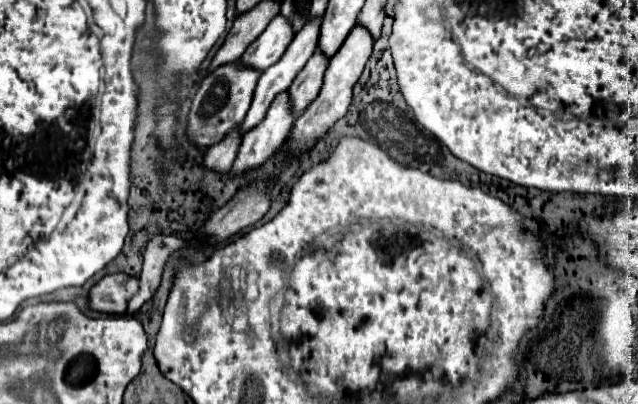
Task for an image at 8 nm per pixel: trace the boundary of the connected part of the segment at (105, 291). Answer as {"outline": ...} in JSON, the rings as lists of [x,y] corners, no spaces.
{"outline":[[[106,274],[88,292],[88,308],[102,314],[124,314],[126,300],[138,292],[138,280],[128,274]]]}

